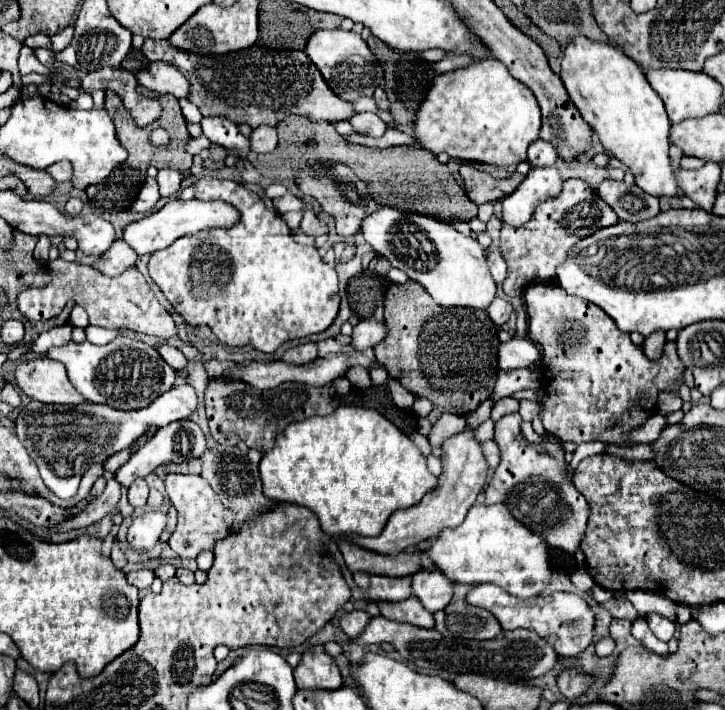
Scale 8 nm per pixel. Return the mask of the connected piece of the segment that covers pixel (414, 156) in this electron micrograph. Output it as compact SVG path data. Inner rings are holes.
M290 115L282 119L278 125L278 137L280 143L272 153L260 155L260 153L248 153L248 161L264 175L276 181L284 179L294 180L294 173L305 169L309 161L332 159L342 161L344 165L350 165L360 181L366 183L368 193L378 205L390 205L402 211L414 211L424 213L430 217L436 217L440 221L452 223L454 219L470 221L476 217L478 207L466 197L464 189L454 181L448 167L438 163L438 159L430 153L426 153L420 147L388 147L388 149L372 149L362 145L352 145L340 139L332 123L328 121L310 121L302 115ZM304 143L314 143L312 149L304 151Z

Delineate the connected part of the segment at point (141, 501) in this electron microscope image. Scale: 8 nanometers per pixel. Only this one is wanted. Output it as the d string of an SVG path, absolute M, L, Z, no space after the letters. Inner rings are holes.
M144 479L134 481L134 485L130 485L128 489L128 501L132 507L146 507L148 501L148 485Z

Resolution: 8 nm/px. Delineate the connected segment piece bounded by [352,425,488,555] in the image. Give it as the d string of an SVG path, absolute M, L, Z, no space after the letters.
M470 425L464 427L464 431L448 437L442 445L442 475L440 475L440 483L436 485L436 489L432 489L430 493L426 493L426 497L410 507L410 509L398 509L390 521L386 523L384 531L378 537L352 537L358 545L362 545L364 549L376 551L376 553L384 553L384 555L394 555L398 551L406 551L408 547L418 545L424 539L430 539L434 535L438 535L442 529L446 527L456 527L458 523L464 521L466 513L470 511L470 507L476 503L478 493L482 491L484 483L486 483L486 473L488 473L488 463L484 459L480 441L474 439L474 429Z

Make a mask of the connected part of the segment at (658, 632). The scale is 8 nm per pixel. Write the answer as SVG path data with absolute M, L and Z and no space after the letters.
M650 613L646 619L648 619L648 623L650 623L652 633L654 633L658 639L670 641L670 639L674 637L674 631L676 631L676 623L674 623L674 621L670 621L670 619L666 619L666 617L658 615L658 613Z

